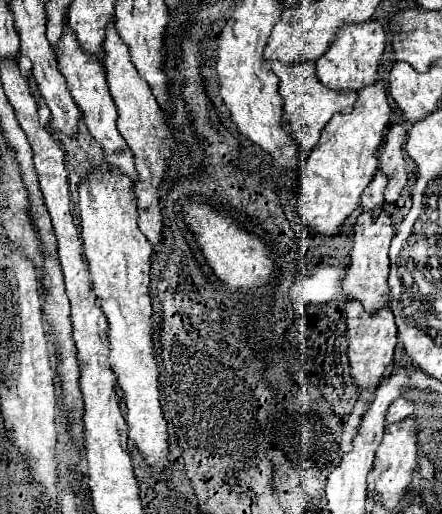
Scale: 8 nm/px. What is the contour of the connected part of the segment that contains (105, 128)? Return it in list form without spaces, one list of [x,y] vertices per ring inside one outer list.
[[[65,22],[65,30],[61,34],[61,40],[57,42],[57,62],[59,62],[59,70],[67,78],[67,84],[69,84],[73,100],[83,110],[85,124],[87,124],[89,132],[103,146],[105,162],[109,162],[111,166],[117,166],[119,170],[123,170],[131,180],[137,180],[137,172],[135,172],[135,166],[133,166],[133,154],[131,154],[129,146],[125,144],[123,136],[119,134],[117,126],[115,126],[115,122],[117,122],[117,108],[115,108],[115,102],[113,102],[113,98],[109,94],[109,88],[107,88],[105,70],[103,70],[101,62],[95,56],[87,54],[79,46],[77,36],[73,36],[73,32],[71,32],[67,22]]]

